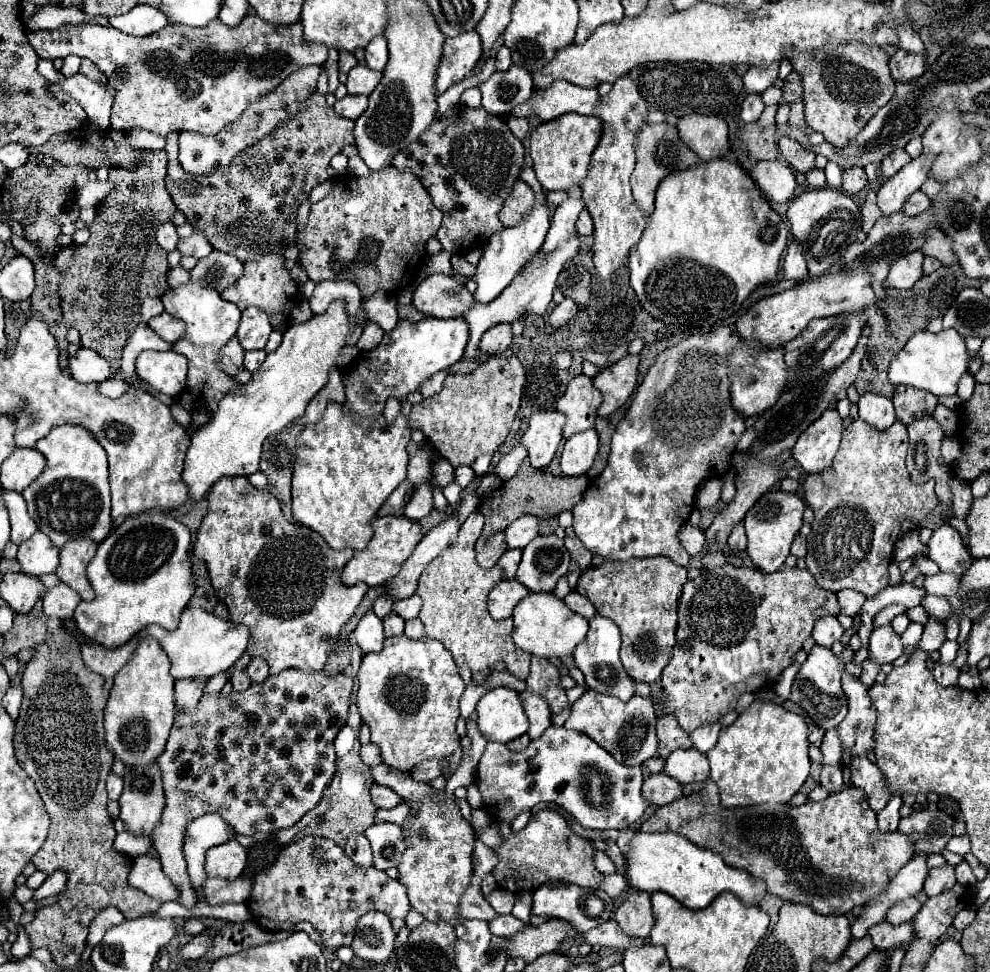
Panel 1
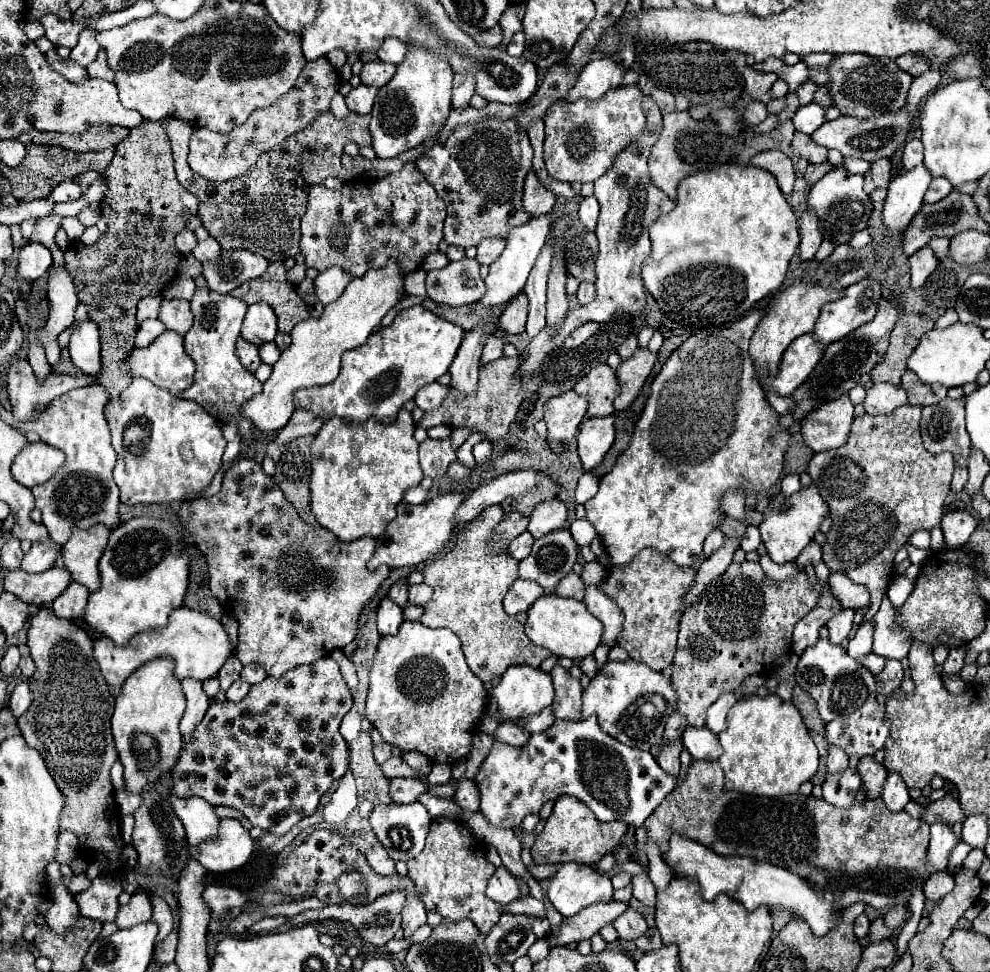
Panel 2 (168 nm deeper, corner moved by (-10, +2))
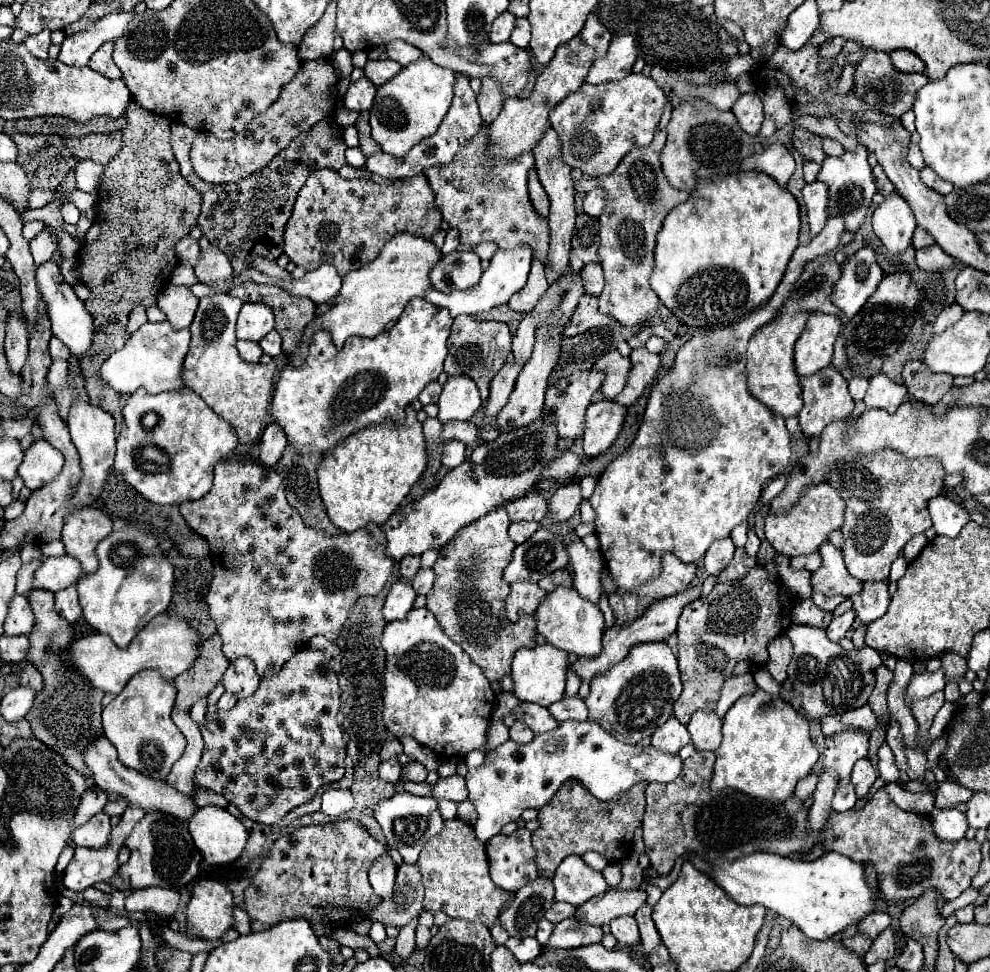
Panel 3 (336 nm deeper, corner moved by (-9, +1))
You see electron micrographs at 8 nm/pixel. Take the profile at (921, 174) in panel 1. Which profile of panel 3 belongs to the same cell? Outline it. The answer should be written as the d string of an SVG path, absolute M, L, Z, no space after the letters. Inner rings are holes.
M891 192L873 212L873 230L891 254L901 254L911 244L915 216L897 192Z

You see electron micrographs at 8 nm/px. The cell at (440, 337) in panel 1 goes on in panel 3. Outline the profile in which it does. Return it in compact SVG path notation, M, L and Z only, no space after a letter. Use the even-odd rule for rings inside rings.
M415 298L407 304L395 326L385 334L375 338L349 338L341 350L335 350L327 334L315 334L309 346L309 356L301 368L291 368L289 364L279 372L275 384L271 414L275 422L285 430L287 440L303 454L327 452L335 448L343 438L357 432L359 428L381 424L387 416L395 424L405 422L405 406L411 404L419 392L443 372L443 362L447 358L447 338L451 332L453 318L447 308L433 306L423 298Z

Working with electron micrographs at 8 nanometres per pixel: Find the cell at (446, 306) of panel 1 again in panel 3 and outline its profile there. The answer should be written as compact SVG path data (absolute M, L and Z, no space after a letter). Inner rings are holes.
M451 252L443 256L429 272L435 290L447 294L455 290L473 288L481 278L481 260L475 252Z

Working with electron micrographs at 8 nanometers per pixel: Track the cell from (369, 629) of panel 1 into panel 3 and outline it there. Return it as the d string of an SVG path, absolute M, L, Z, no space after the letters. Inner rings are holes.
M397 580L389 594L387 594L387 600L385 600L385 606L383 606L383 618L387 622L393 622L393 620L403 620L407 616L407 612L413 608L413 600L415 600L415 590L411 588L411 584L403 582L403 580Z

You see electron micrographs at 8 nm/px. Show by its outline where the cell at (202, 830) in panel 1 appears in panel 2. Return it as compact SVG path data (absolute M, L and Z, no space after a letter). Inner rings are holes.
M170 795L168 801L170 801L174 813L178 815L178 819L184 823L186 837L192 847L198 847L198 843L216 835L218 815L214 813L214 807L210 803L206 803L200 797L180 799L176 795Z

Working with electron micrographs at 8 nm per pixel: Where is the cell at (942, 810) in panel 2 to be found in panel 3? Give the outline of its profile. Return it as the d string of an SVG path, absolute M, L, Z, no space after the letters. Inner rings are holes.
M945 780L943 784L939 784L935 792L935 806L941 810L949 810L949 808L955 808L957 804L965 804L971 796L973 792L969 788L963 788L957 782Z

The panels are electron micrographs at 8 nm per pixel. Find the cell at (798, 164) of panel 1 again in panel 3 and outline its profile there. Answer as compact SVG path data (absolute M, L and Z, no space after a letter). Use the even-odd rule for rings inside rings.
M795 128L793 132L793 148L805 158L821 164L825 160L823 148L821 148L821 138L807 132L805 128Z

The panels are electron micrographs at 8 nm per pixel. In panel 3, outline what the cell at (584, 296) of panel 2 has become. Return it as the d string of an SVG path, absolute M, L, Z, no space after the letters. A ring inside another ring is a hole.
M587 264L581 272L581 282L587 296L599 296L603 290L603 270L599 264Z

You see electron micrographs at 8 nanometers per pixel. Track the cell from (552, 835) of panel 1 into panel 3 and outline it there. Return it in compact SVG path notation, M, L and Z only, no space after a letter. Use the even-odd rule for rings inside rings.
M567 780L553 800L539 810L539 828L533 832L535 862L541 872L555 872L563 858L585 854L589 850L603 854L609 862L619 862L631 852L631 840L645 812L645 788L635 784L619 802L601 802L593 798L579 782Z

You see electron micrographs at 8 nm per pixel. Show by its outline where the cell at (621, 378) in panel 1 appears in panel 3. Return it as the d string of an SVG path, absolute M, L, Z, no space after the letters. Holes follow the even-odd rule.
M645 346L633 350L629 360L631 360L631 372L629 372L627 384L623 392L615 396L615 402L623 406L635 404L635 400L643 394L643 390L655 378L655 372L659 368L659 354L651 354Z

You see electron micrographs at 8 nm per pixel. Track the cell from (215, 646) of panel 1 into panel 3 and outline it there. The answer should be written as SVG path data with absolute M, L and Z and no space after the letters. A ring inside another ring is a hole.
M159 614L133 638L129 648L125 650L119 650L107 634L89 634L75 640L69 650L69 662L75 664L93 686L111 694L119 694L131 680L131 676L141 670L159 670L165 680L173 680L175 676L187 672L187 668L195 664L201 644L201 634L185 618Z

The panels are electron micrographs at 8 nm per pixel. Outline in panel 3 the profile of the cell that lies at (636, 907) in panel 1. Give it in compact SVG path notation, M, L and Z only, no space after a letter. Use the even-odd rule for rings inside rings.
M621 916L615 918L611 924L611 934L617 938L621 946L633 946L639 944L639 926L633 916Z

